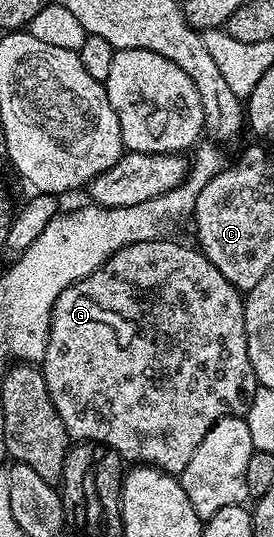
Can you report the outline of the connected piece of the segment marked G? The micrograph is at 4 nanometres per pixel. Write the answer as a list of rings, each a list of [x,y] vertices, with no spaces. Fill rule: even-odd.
[[[175,239],[157,241],[138,241],[126,245],[117,251],[93,275],[75,281],[57,299],[51,312],[51,330],[49,343],[45,347],[45,355],[41,362],[45,387],[49,387],[49,399],[53,399],[53,407],[57,407],[57,415],[61,415],[61,423],[65,423],[68,438],[79,443],[94,443],[99,447],[116,449],[124,462],[152,465],[162,473],[178,475],[185,471],[189,459],[193,459],[193,451],[197,451],[197,443],[205,439],[207,432],[216,423],[226,417],[237,417],[247,412],[257,388],[253,375],[253,363],[249,363],[249,347],[245,335],[244,298],[240,290],[234,289],[209,263],[205,254],[198,248],[178,245]]]

